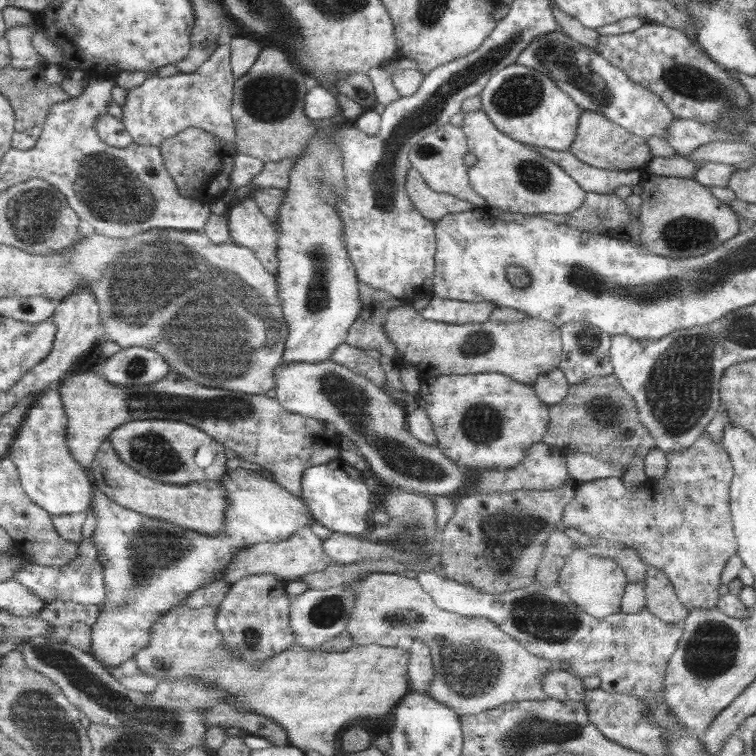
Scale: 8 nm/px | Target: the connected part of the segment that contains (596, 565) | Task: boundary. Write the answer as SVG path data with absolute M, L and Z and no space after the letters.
M574 549L567 556L557 584L578 610L598 620L621 611L622 596L628 589L628 580L616 560L592 556L584 549Z

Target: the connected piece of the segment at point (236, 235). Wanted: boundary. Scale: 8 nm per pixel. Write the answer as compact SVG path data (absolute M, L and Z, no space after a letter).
M249 195L228 206L226 217L231 241L249 248L270 273L277 271L279 260L275 253L278 227L258 207Z

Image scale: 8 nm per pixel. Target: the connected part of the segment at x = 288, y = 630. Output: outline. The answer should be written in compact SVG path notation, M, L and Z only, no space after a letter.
M253 575L233 583L214 617L214 625L219 630L224 650L240 660L257 665L290 650L297 639L289 620L294 600L296 596L286 591L286 582L276 575Z

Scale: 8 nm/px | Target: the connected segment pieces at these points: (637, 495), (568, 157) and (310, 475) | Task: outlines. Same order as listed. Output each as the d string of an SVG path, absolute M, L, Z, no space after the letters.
M704 431L692 446L680 452L669 452L667 455L667 471L664 477L660 479L647 479L647 482L643 484L636 492L630 492L626 490L621 478L608 477L599 478L595 481L588 481L578 485L574 498L565 506L563 517L561 518L560 527L563 528L575 528L587 534L591 537L605 538L606 540L620 543L626 548L634 549L641 558L641 561L648 567L656 567L663 570L666 574L666 578L670 580L673 586L674 593L676 594L679 602L689 611L694 609L714 609L720 601L720 592L718 589L721 585L721 575L724 570L727 560L737 554L738 545L733 531L732 513L730 510L730 495L729 488L731 480L734 476L734 469L729 460L729 454L724 450L722 443L716 443L712 440L711 436Z
M536 146L533 149L540 152L540 155L546 159L556 163L587 193L610 194L620 186L633 187L641 181L644 175L642 169L630 171L598 169L581 162L571 154L571 151L550 150Z
M339 457L324 464L309 466L304 470L301 479L300 497L306 503L316 522L319 522L322 526L326 526L326 528L334 532L358 536L362 533L368 534L369 530L374 528L375 524L370 525L370 517L373 513L370 508L371 492L368 491L368 486L360 470L352 467Z

